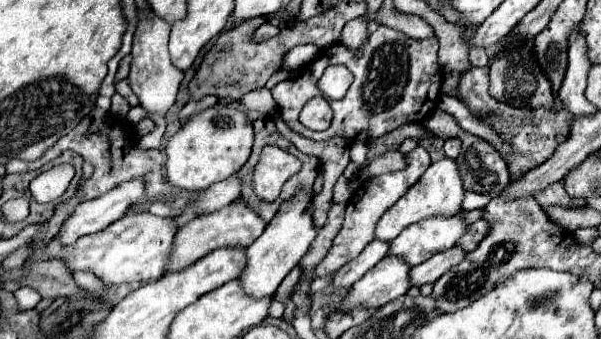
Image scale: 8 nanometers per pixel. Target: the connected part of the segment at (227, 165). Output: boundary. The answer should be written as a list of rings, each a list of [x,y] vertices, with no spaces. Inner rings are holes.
[[[214,105],[178,129],[166,143],[166,177],[172,185],[186,191],[204,191],[212,183],[224,181],[238,173],[250,157],[254,143],[252,121],[234,105]],[[220,123],[226,123],[224,127]]]

